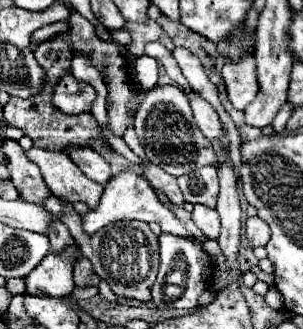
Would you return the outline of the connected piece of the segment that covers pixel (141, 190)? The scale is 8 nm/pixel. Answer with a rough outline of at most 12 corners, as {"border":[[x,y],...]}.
{"border":[[132,169],[112,175],[98,207],[82,217],[96,233],[124,217],[162,233],[194,235]]}

